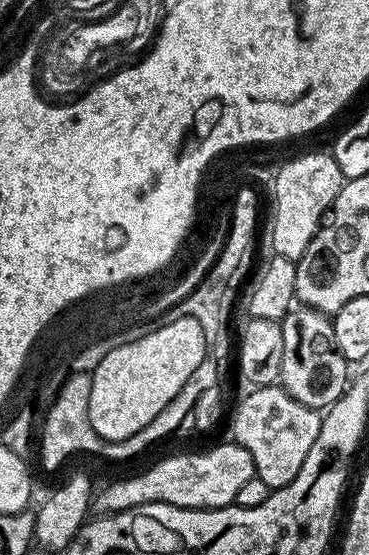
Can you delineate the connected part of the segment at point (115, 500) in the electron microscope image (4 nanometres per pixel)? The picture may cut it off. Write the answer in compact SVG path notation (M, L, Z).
M227 441L218 443L207 451L170 455L131 479L118 479L114 484L111 482L99 490L103 490L99 495L97 492L92 507L98 513L117 513L145 503L167 503L195 509L229 507L234 502L236 492L252 478L255 478L254 466L248 449L233 441Z

